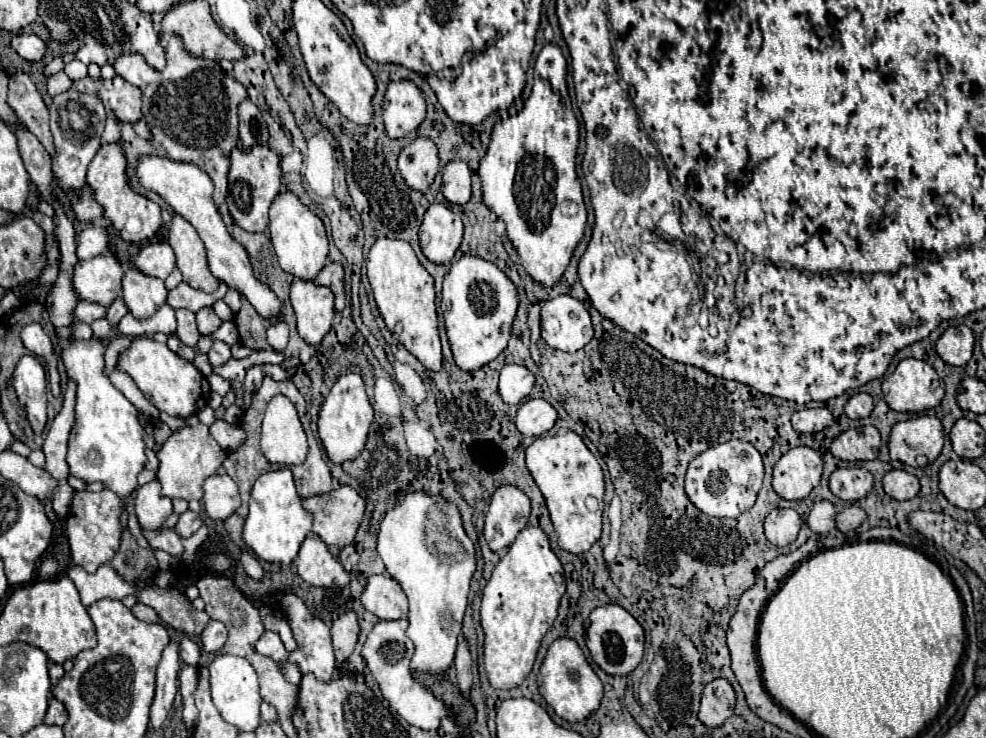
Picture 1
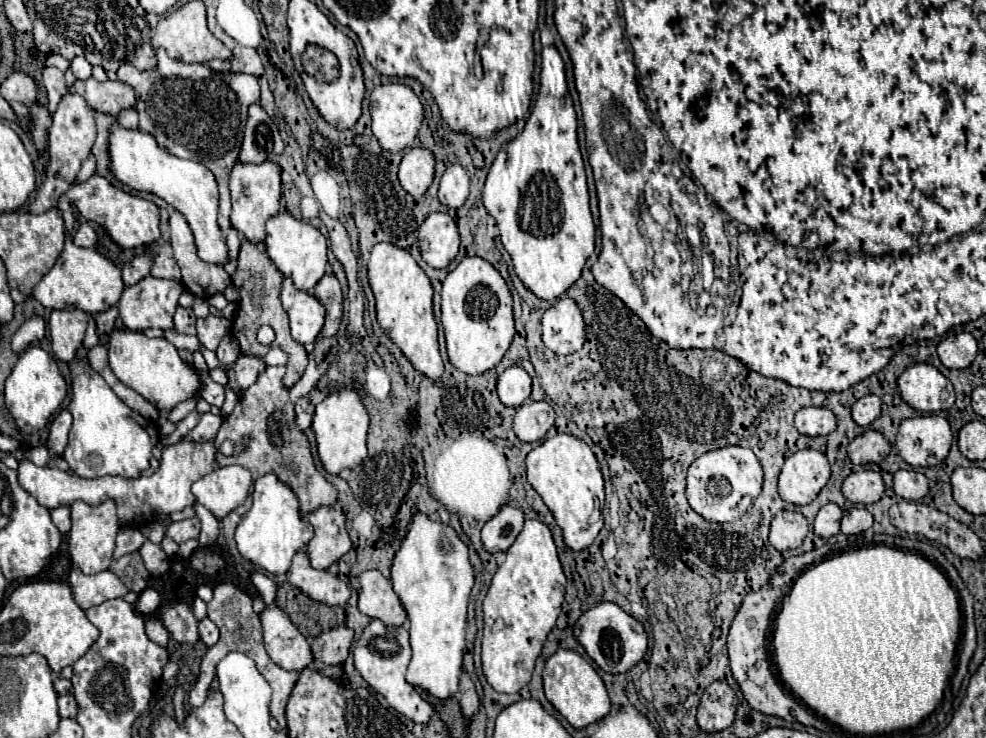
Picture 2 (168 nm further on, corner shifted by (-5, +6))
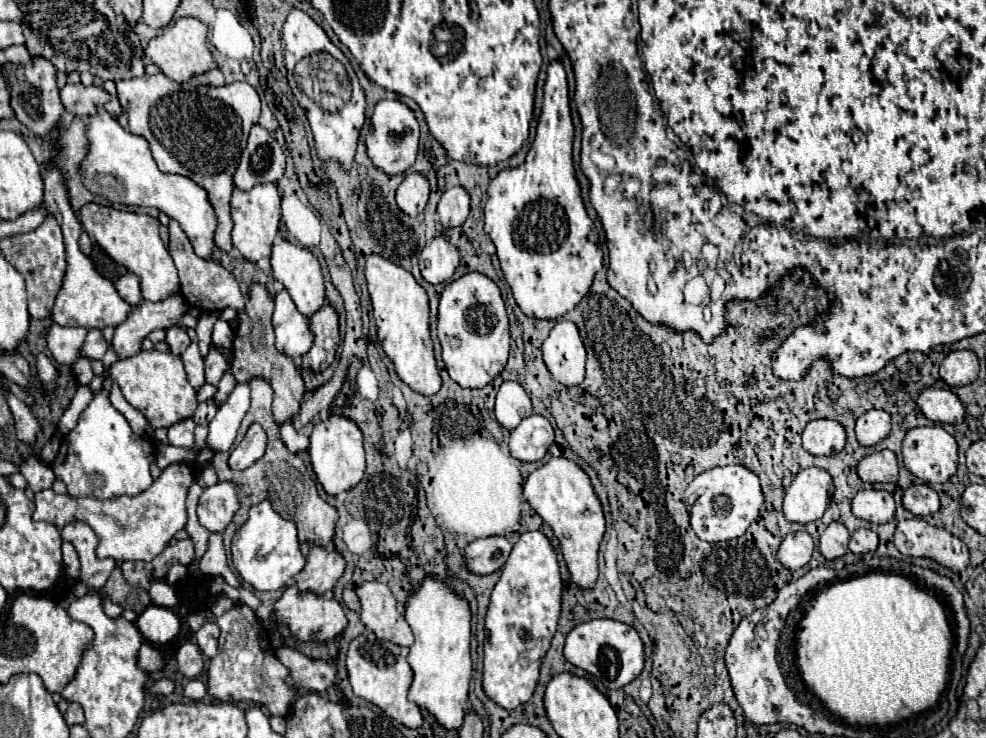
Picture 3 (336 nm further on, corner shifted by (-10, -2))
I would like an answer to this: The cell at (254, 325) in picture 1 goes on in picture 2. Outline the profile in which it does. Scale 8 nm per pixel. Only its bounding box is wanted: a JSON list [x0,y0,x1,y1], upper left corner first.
[232,239,308,387]

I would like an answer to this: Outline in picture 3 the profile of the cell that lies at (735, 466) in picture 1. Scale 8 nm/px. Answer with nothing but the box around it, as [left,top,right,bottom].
[685,465,763,543]

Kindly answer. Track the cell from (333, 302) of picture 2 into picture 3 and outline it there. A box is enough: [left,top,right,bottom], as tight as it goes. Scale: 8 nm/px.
[301,303,339,373]

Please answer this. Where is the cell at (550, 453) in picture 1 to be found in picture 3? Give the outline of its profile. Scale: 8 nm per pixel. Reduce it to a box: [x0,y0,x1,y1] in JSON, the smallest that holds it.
[523,457,605,589]

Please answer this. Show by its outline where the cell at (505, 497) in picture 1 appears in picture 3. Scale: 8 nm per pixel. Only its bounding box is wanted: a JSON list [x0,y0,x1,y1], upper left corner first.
[465,537,513,575]

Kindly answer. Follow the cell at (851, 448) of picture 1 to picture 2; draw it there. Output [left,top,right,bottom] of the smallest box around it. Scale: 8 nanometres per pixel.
[846,431,890,465]

